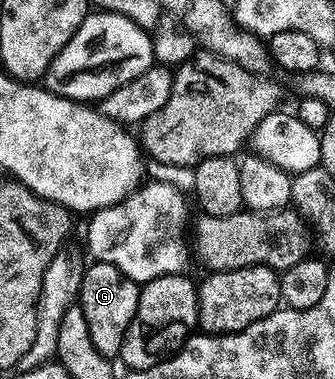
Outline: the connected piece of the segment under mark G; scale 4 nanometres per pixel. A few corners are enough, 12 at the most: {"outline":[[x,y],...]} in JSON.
{"outline":[[85,266],[78,302],[94,349],[120,354],[141,284]]}

